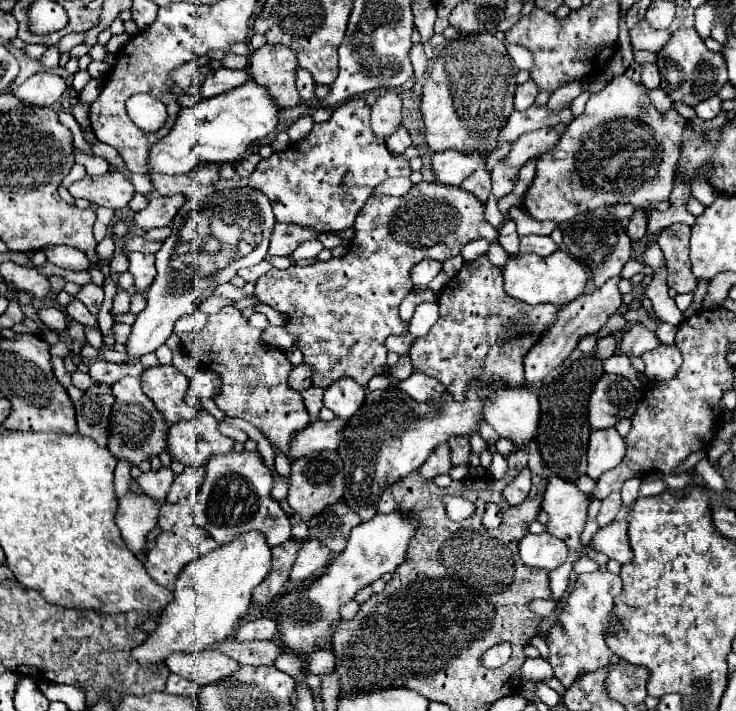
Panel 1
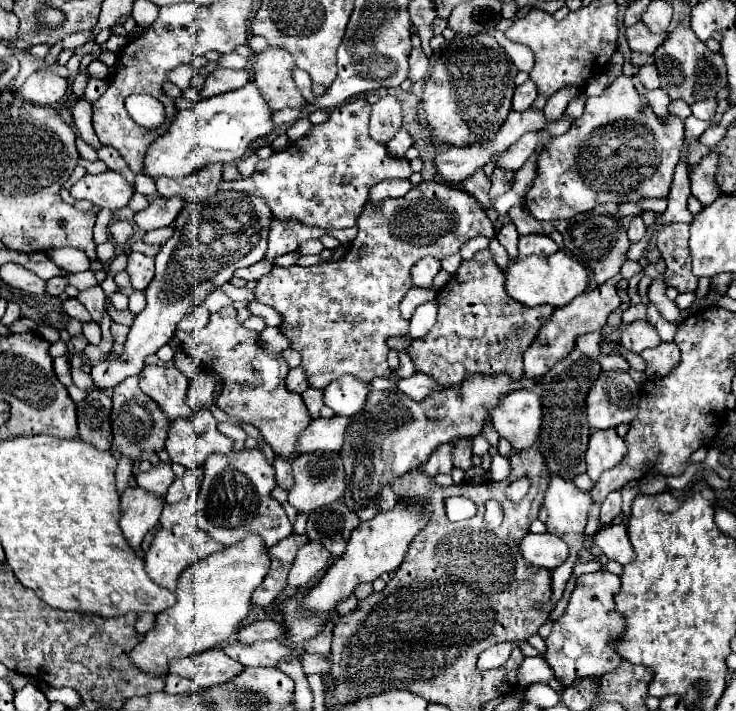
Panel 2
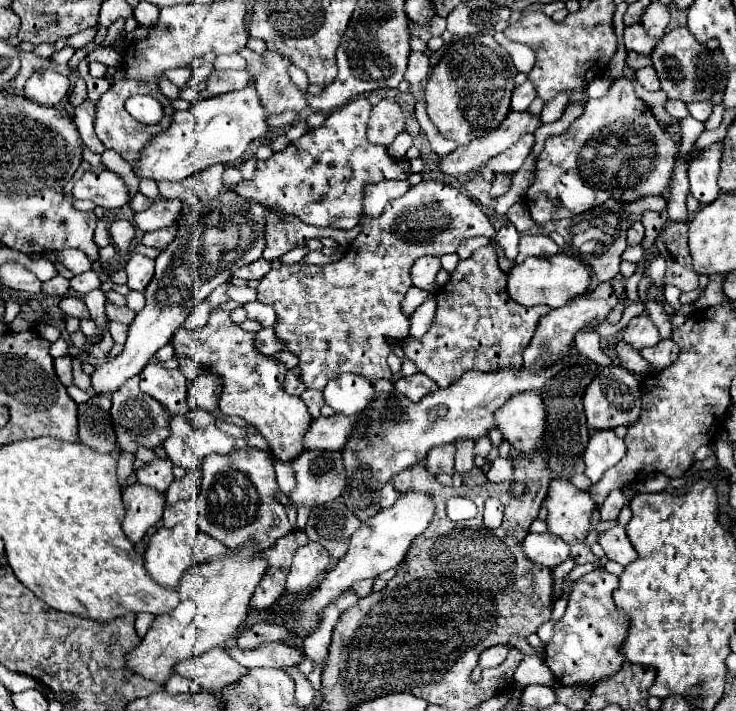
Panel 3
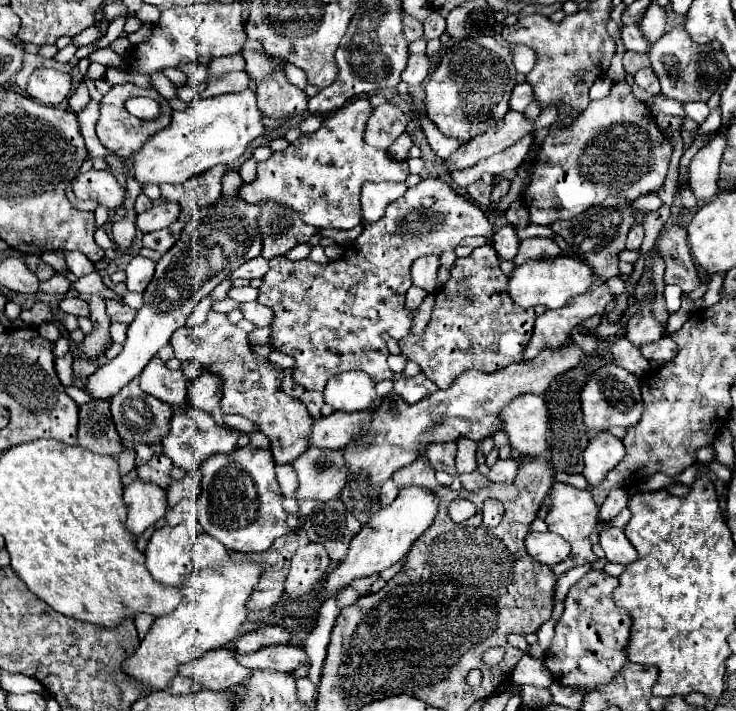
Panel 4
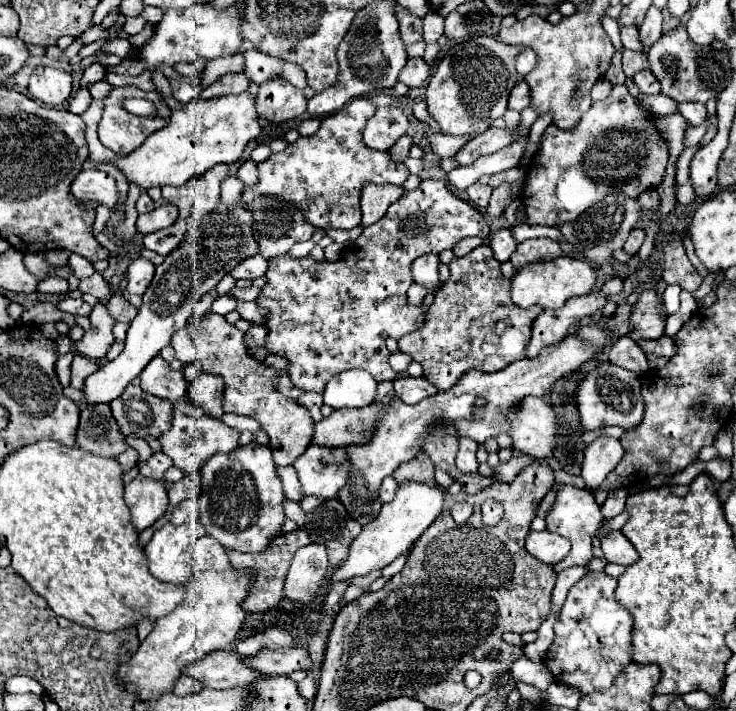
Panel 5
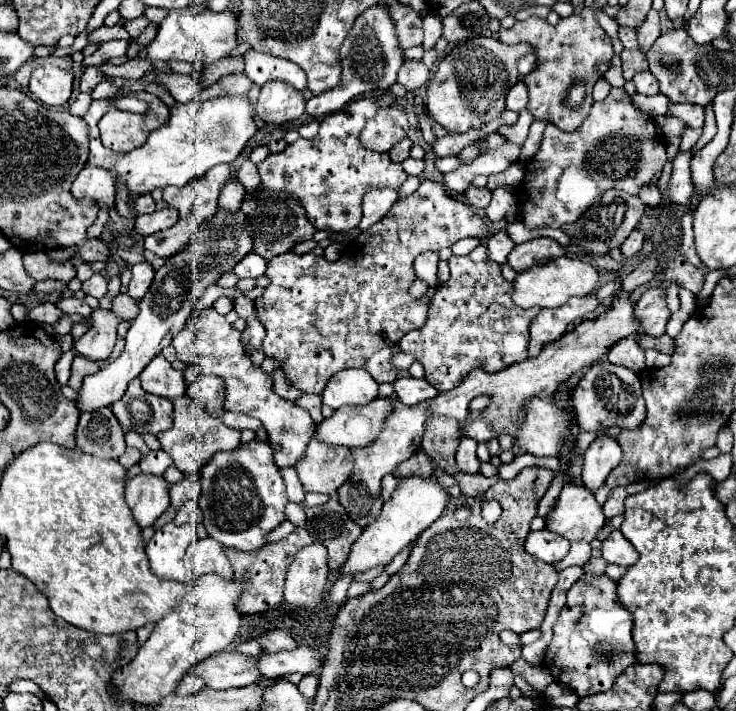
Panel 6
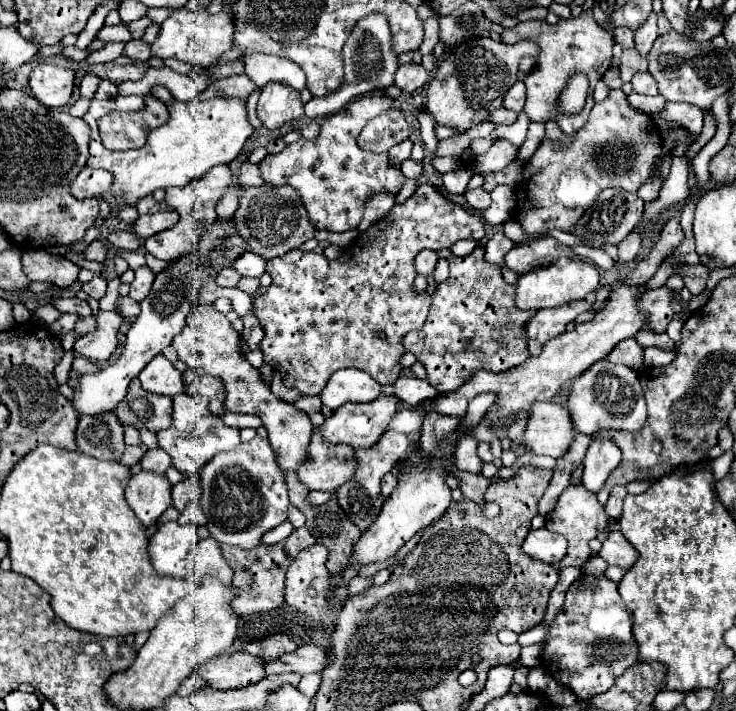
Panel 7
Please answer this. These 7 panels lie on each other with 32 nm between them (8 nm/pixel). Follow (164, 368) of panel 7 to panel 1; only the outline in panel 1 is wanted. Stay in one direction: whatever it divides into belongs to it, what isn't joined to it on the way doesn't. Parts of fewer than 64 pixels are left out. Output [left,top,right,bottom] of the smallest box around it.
[140,366,196,426]

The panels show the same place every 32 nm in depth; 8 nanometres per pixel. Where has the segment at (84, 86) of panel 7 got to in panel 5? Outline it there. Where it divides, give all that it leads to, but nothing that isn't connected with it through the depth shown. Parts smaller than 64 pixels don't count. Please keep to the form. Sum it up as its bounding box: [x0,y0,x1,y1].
[82,62,106,86]

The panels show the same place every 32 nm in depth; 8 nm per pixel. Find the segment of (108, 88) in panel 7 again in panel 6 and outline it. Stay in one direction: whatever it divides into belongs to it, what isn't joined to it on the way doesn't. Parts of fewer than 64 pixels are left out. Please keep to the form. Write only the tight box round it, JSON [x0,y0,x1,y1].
[92,80,118,100]

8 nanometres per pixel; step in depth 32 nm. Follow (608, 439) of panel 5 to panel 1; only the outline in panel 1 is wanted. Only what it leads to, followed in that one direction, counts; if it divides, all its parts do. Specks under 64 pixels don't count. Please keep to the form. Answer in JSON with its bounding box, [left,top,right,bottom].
[588,428,624,480]

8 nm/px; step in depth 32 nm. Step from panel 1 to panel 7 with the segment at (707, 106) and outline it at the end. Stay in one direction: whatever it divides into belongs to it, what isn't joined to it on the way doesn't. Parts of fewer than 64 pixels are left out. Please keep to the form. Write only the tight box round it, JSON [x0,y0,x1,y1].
[656,102,704,132]

